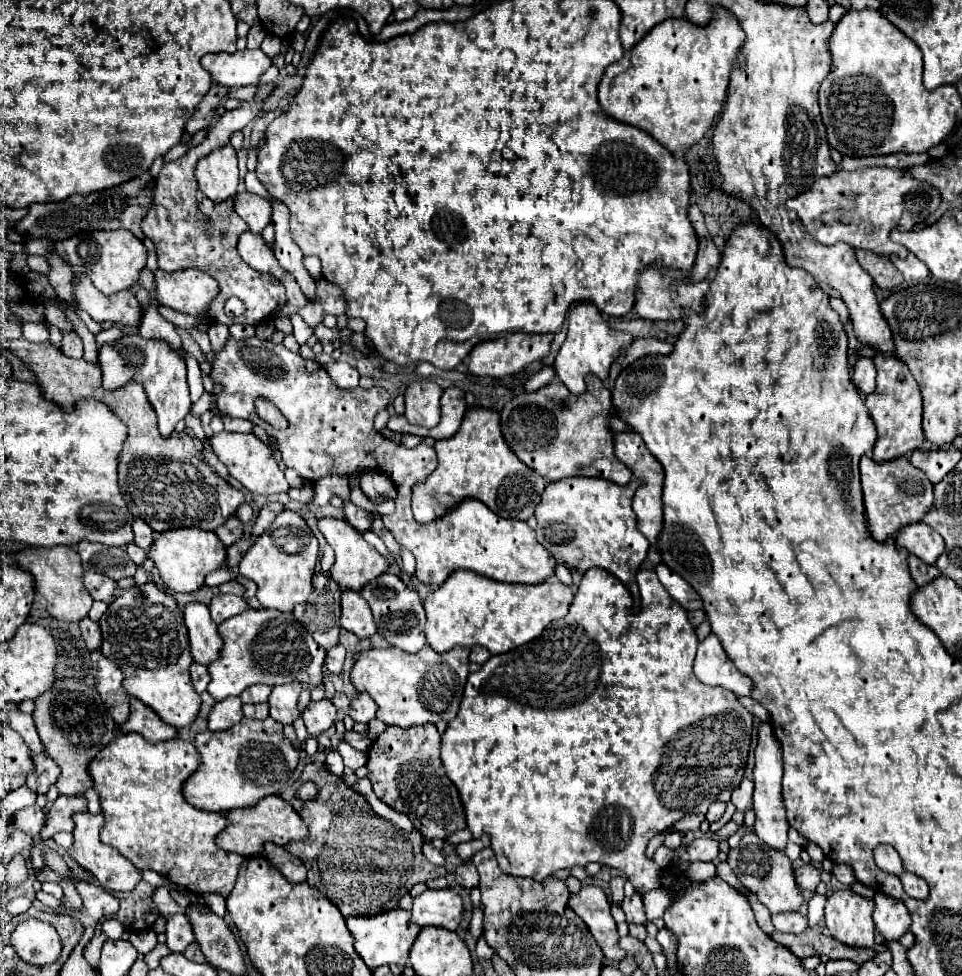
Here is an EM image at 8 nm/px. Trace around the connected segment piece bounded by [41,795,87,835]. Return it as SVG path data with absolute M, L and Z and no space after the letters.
M59 795L59 799L53 803L53 807L47 813L47 825L43 827L41 835L55 835L59 831L73 831L71 815L81 813L81 811L87 811L87 799L83 795L77 795L77 797Z

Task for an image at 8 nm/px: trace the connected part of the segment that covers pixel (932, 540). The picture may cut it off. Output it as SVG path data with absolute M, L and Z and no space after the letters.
M923 521L901 527L895 533L895 543L899 547L907 549L909 553L917 555L921 561L931 563L931 565L937 561L937 557L945 549L945 543L943 543L941 535L937 531L933 531L933 527L929 527Z

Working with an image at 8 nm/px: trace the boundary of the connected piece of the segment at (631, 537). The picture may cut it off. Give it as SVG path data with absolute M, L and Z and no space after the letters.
M565 477L547 483L543 499L535 507L537 541L557 563L571 571L585 573L591 567L611 571L629 589L631 597L639 601L635 573L649 549L649 541L637 531L637 519L631 509L631 499L639 485L639 479L617 485L597 477Z

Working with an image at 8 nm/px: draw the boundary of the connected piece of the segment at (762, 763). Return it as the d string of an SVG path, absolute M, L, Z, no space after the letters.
M761 723L759 727L759 745L755 749L755 795L753 795L753 811L757 815L755 819L755 833L759 839L763 839L769 847L777 849L777 851L785 851L787 845L787 831L789 831L789 821L785 817L785 805L781 799L781 777L783 777L783 757L781 757L781 743L777 741L771 725Z

